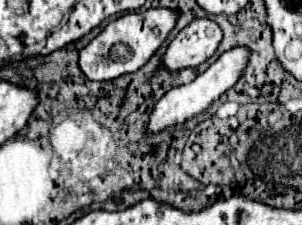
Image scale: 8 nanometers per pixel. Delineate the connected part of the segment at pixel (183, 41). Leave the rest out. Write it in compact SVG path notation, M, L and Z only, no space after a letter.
M196 18L172 40L166 54L162 56L162 64L172 72L196 68L216 52L220 40L222 30L216 22L208 18Z

